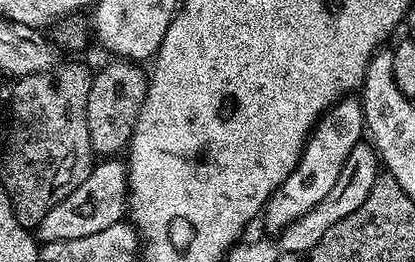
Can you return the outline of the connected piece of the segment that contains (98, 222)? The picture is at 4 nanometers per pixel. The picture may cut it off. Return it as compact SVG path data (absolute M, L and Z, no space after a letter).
M102 159L94 166L94 170L88 175L88 179L84 183L80 183L80 187L76 187L76 191L72 191L72 195L68 195L56 207L52 207L52 211L48 211L48 215L44 215L44 219L40 219L40 223L36 226L36 237L39 242L47 241L67 241L68 239L84 239L84 235L96 235L96 231L104 231L104 227L112 227L116 222L123 220L128 213L128 182L126 179L127 166L118 162L118 159Z

